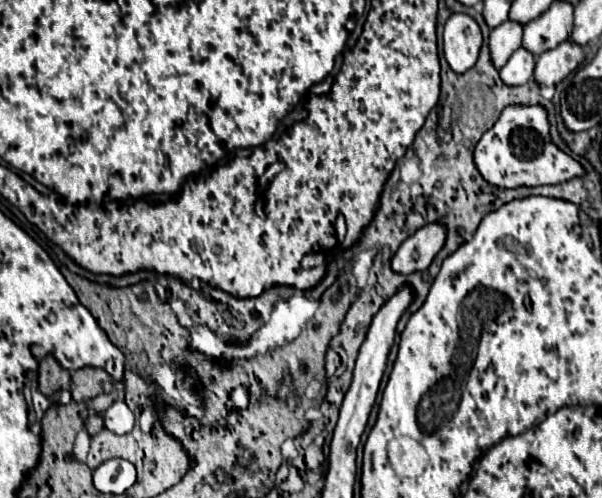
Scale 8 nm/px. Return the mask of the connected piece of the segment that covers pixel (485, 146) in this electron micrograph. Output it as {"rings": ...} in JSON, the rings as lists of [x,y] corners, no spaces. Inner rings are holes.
{"rings":[[[541,104],[507,106],[493,128],[489,128],[475,146],[475,164],[483,178],[499,188],[561,184],[585,174],[585,168],[577,160],[553,144],[547,108]]]}

